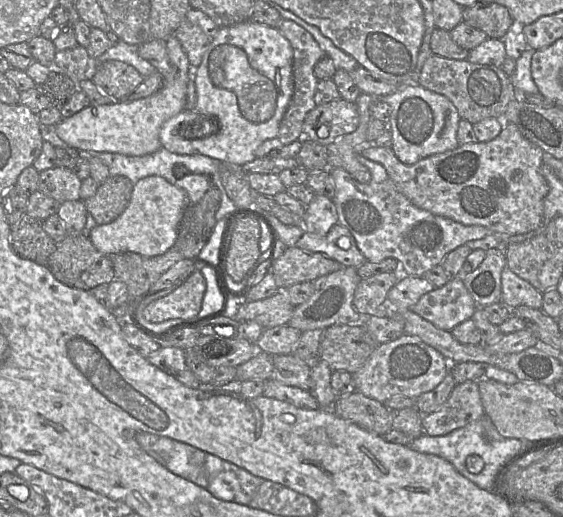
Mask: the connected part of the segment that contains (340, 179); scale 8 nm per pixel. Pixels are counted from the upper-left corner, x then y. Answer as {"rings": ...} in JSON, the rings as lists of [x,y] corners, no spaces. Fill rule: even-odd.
{"rings":[[[360,152],[356,158],[371,173],[368,184],[359,183],[342,168],[328,169],[334,180],[332,201],[337,210],[338,224],[350,231],[366,261],[379,263],[396,259],[401,275],[423,277],[428,270],[440,265],[450,251],[468,241],[493,234],[483,226],[463,225],[414,206],[397,189],[381,164],[367,159]]]}

